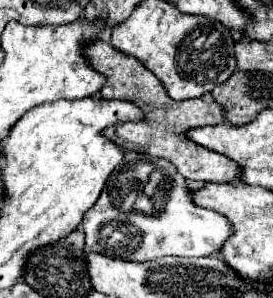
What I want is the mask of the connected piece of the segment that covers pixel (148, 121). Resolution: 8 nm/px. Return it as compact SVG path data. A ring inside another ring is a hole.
M99 40L85 50L85 54L91 56L89 62L93 62L93 68L107 76L105 86L99 90L101 98L117 98L117 100L129 100L141 110L145 110L145 122L125 122L119 126L113 126L105 130L107 138L113 138L121 148L125 150L137 150L145 152L149 156L165 158L177 166L177 170L189 178L189 180L203 180L203 182L235 182L235 178L241 176L241 166L235 164L231 158L225 158L223 154L217 154L205 146L199 146L197 142L189 140L185 132L199 126L213 126L225 122L225 110L221 104L211 102L207 104L201 98L195 100L173 100L165 86L153 78L155 74L145 70L137 58L115 50L111 44Z

